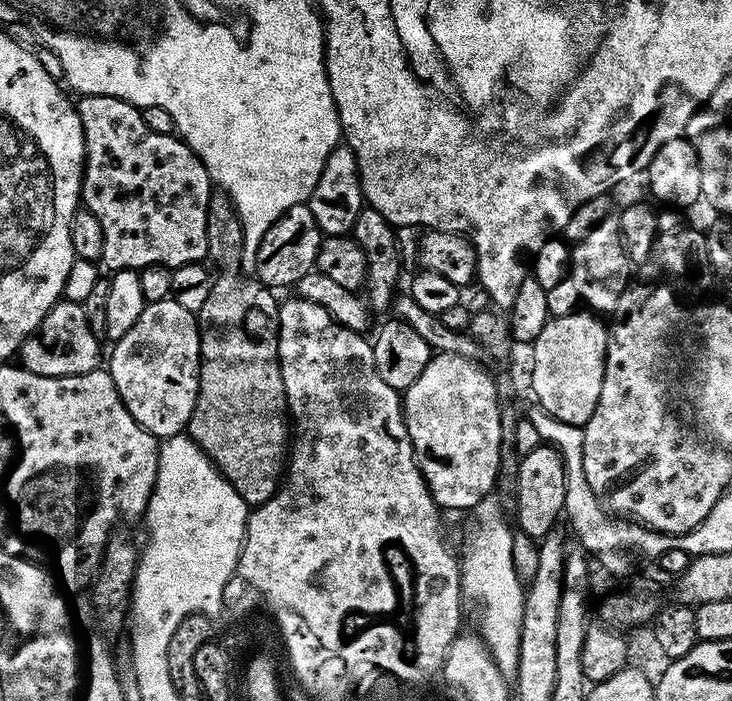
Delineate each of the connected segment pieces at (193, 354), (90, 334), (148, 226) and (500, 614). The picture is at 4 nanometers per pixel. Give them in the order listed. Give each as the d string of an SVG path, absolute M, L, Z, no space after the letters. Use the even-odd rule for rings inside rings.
M172 299L145 303L138 322L111 345L112 357L107 357L106 371L114 378L114 386L133 418L157 438L181 435L194 414L200 385L200 326L190 310L178 306Z
M61 298L24 340L24 345L18 353L18 360L23 368L34 374L50 378L77 376L95 372L101 367L100 344L101 337L96 336L94 330L90 330L90 322L86 322L83 303Z
M106 94L80 96L76 104L76 113L82 122L82 134L84 135L84 177L80 180L82 204L83 207L90 210L90 214L94 214L94 218L98 218L98 223L102 225L102 254L99 263L104 268L105 266L108 267L107 271L109 273L121 272L127 268L139 270L155 264L173 269L183 264L201 263L207 257L207 204L210 202L214 191L214 181L208 175L208 168L196 157L196 151L189 144L184 143L179 135L160 134L148 129L146 122L143 121L141 109L117 96L107 96Z
M490 494L471 509L472 529L464 544L460 564L460 586L465 593L476 592L476 600L484 607L484 621L479 635L485 649L505 674L515 673L519 665L519 642L522 638L526 588L520 584L514 570L512 547L513 525L505 515L500 497ZM509 524L509 525L508 525Z

